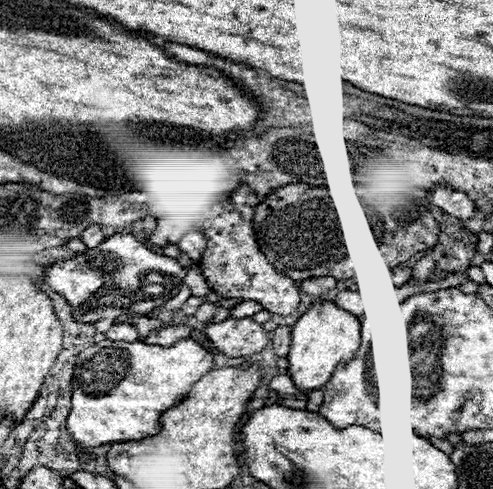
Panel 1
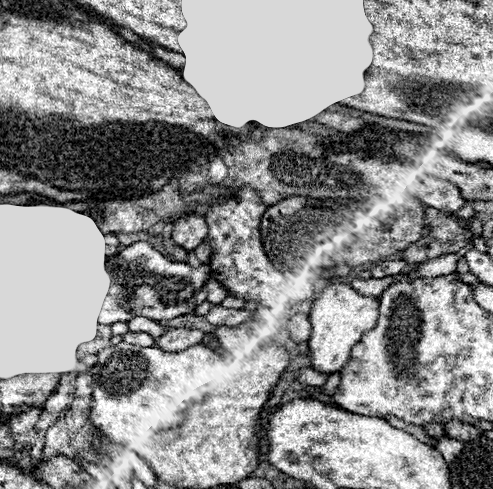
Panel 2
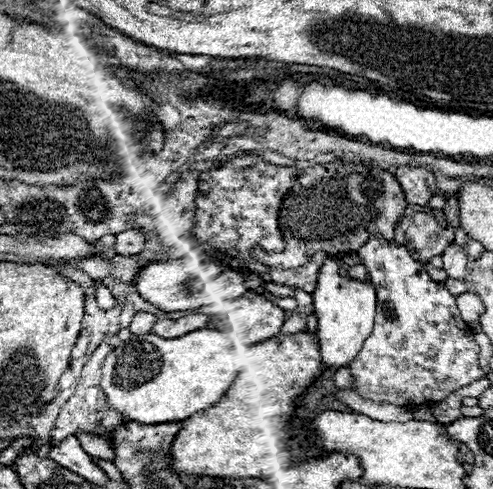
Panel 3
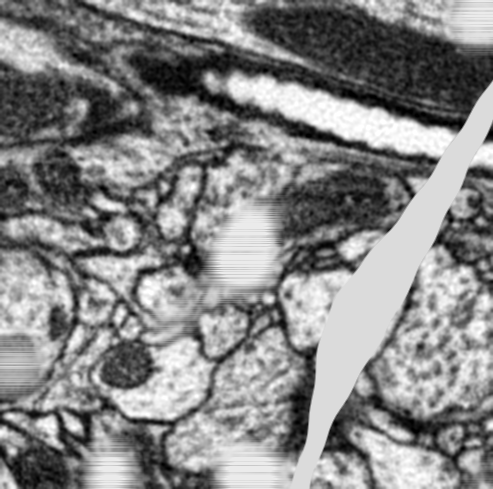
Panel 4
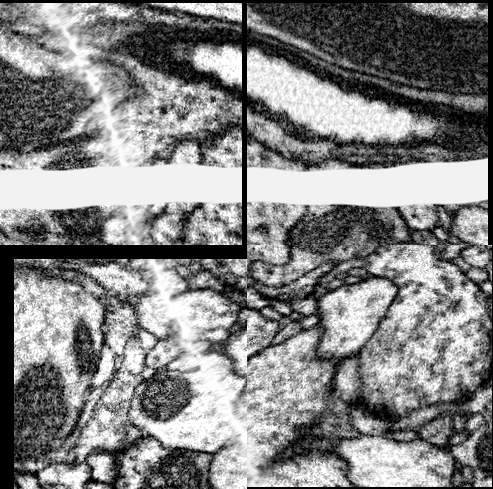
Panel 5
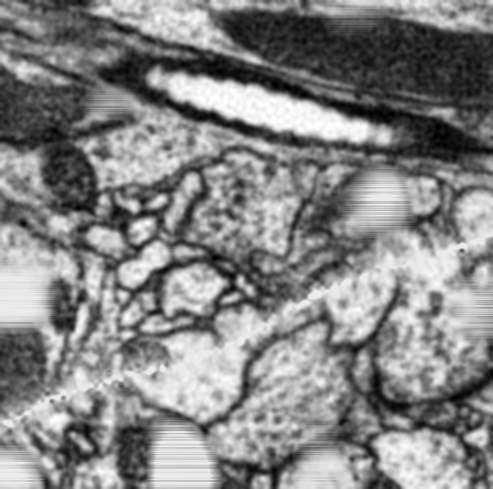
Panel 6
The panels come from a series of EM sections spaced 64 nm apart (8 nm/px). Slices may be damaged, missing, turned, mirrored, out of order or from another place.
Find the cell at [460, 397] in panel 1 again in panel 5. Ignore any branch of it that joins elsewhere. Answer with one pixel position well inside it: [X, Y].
[436, 338]

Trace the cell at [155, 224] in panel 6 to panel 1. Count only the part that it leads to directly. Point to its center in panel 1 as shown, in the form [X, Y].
[92, 237]

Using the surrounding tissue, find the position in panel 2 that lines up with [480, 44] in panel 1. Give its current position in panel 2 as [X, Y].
[462, 63]

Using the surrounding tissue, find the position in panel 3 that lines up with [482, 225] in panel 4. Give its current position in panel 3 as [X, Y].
[434, 212]

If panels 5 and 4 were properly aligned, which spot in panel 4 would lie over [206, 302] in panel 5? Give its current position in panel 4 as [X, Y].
[184, 278]

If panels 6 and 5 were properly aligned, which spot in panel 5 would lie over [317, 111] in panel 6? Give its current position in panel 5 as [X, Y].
[314, 90]

